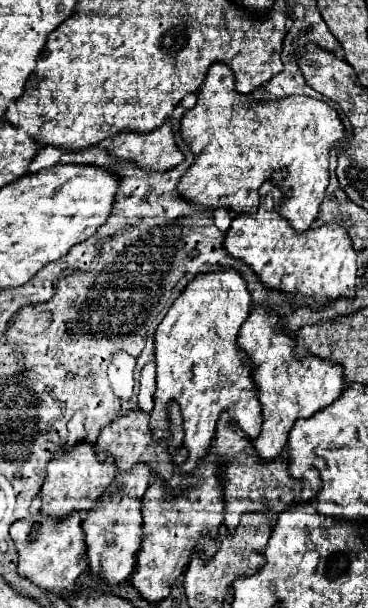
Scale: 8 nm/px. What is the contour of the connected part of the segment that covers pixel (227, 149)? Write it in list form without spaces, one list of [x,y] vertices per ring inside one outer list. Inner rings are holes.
[[[214,63],[208,69],[206,81],[198,91],[196,105],[182,117],[180,133],[192,145],[196,157],[194,165],[182,175],[178,183],[178,191],[184,199],[198,203],[206,209],[228,207],[234,213],[254,213],[260,199],[260,185],[274,175],[280,177],[274,179],[274,183],[284,189],[280,206],[282,217],[286,217],[296,231],[308,229],[316,219],[328,185],[330,149],[346,137],[340,115],[328,103],[300,95],[288,95],[278,101],[256,101],[250,95],[238,93],[234,89],[234,73],[226,63]]]

